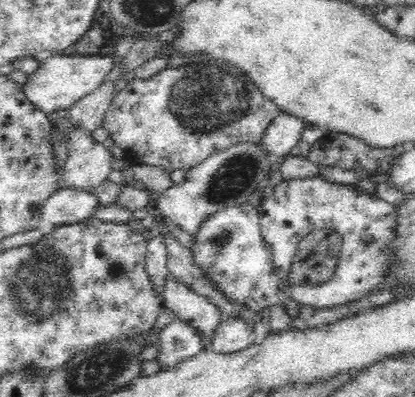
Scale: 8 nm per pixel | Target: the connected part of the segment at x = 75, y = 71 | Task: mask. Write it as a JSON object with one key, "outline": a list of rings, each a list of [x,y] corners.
{"outline":[[[54,53],[44,62],[40,68],[31,75],[23,84],[23,91],[28,100],[31,100],[40,110],[46,113],[60,109],[69,109],[72,104],[84,98],[87,94],[100,88],[100,85],[111,75],[111,70],[116,66],[118,59],[114,56],[94,54],[94,56],[60,56],[63,53]]]}

